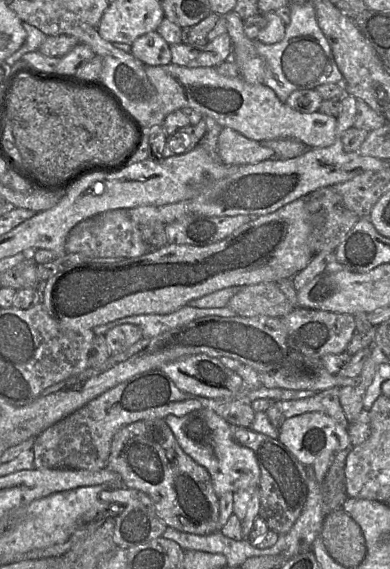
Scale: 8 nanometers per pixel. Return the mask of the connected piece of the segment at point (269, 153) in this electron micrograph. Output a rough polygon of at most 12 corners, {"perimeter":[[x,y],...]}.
{"perimeter":[[229,127],[218,138],[227,166],[277,159],[271,148]]}

